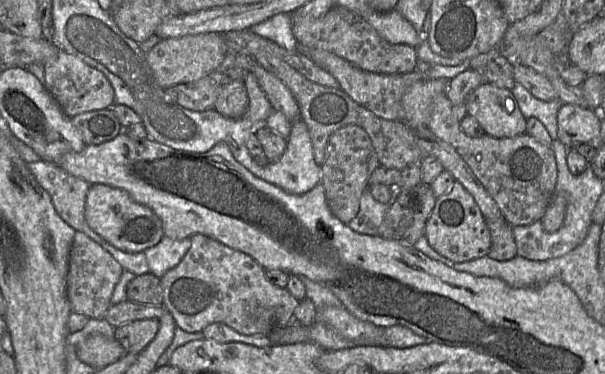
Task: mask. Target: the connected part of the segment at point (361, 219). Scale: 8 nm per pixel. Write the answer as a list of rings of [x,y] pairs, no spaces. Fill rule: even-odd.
[[[370,189],[364,190],[357,215],[348,222],[349,227],[362,234],[379,235],[379,227],[388,210],[388,204],[376,201]]]

